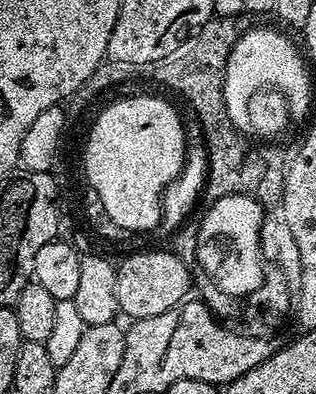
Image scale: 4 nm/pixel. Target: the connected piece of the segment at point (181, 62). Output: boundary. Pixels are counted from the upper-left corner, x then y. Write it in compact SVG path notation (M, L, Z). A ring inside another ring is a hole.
M215 17L206 21L198 31L190 34L178 47L177 51L170 53L165 59L154 61L152 65L146 66L145 73L148 73L155 81L166 85L168 90L174 91L177 88L177 81L185 85L178 96L184 102L193 99L197 105L211 105L207 109L221 111L221 119L205 119L203 138L207 144L207 180L203 187L203 197L208 202L214 202L223 196L234 194L237 185L236 169L239 168L240 152L238 145L241 137L231 125L231 121L225 121L225 99L223 89L217 89L217 79L223 79L223 70L231 54L231 49L239 42L241 29L235 26L236 22L229 17Z

